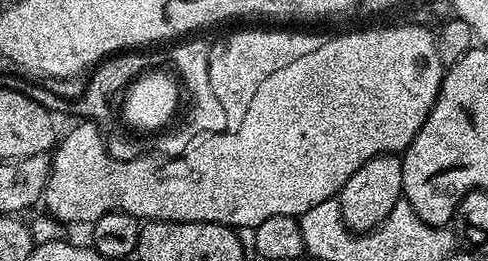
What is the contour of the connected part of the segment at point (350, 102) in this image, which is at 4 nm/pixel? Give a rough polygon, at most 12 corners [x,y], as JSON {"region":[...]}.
{"region":[[419,24],[337,34],[205,156],[60,137],[43,204],[252,229],[401,154],[441,89]]}

